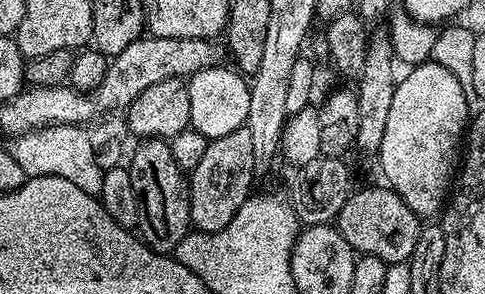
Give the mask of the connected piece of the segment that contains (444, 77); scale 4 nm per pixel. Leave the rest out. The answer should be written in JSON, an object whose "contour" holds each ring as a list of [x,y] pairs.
{"contour":[[[435,62],[412,66],[407,73],[404,79],[402,76],[396,82],[377,158],[387,178],[384,179],[386,186],[396,191],[413,213],[420,217],[435,217],[444,210],[457,175],[461,144],[469,127],[469,95],[449,69]]]}

